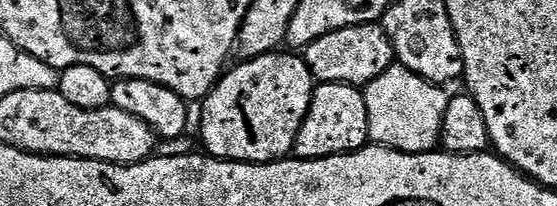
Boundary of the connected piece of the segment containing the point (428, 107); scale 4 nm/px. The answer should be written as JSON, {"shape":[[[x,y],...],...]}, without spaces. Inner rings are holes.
{"shape":[[[390,67],[381,77],[367,84],[363,91],[369,113],[367,130],[372,144],[388,147],[391,151],[403,151],[407,155],[426,155],[440,146],[443,118],[447,113],[449,95],[442,86],[414,75],[408,67]]]}

